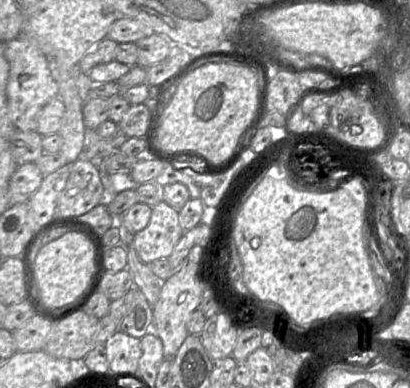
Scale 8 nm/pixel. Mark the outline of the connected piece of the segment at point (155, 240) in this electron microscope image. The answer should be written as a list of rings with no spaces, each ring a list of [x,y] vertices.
[[[161,201],[152,207],[148,225],[134,235],[134,247],[145,263],[168,258],[184,234],[179,212]]]

